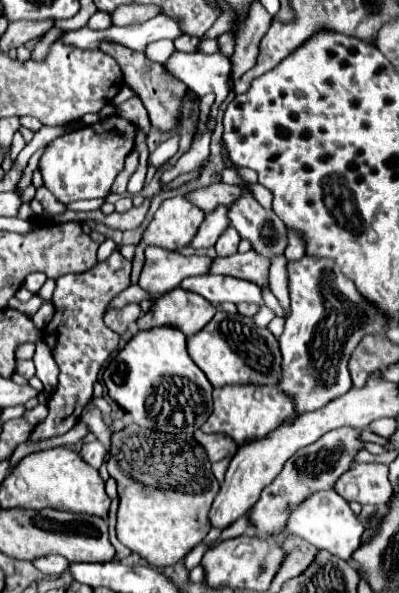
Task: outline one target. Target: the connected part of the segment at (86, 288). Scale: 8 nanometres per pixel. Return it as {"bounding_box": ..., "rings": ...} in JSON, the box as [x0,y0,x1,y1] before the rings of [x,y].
{"bounding_box":[31,251,131,439],"rings":[[[119,251],[111,253],[109,259],[103,263],[97,263],[93,269],[77,275],[65,275],[57,279],[55,293],[53,293],[53,305],[55,315],[51,323],[45,327],[45,343],[49,345],[61,375],[59,385],[49,397],[49,415],[47,419],[35,427],[31,433],[31,439],[47,439],[55,435],[63,435],[77,423],[77,405],[85,405],[91,401],[93,385],[97,381],[101,365],[111,357],[111,353],[117,349],[119,335],[109,331],[103,323],[103,313],[109,307],[109,301],[127,289],[131,285],[131,261],[123,259]]]}

